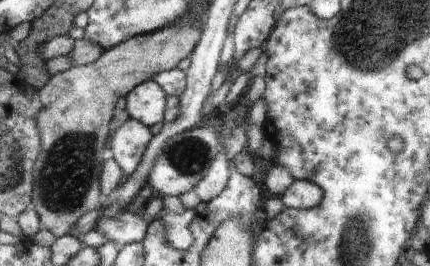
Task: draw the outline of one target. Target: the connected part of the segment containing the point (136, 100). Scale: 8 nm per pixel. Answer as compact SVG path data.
M154 79L147 80L126 95L127 113L131 119L147 127L153 126L164 120L166 98Z

